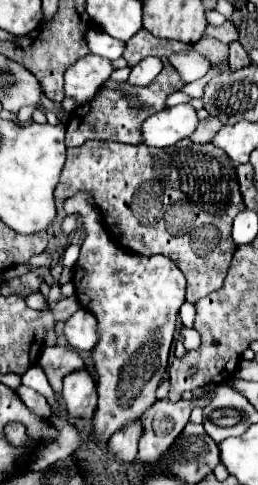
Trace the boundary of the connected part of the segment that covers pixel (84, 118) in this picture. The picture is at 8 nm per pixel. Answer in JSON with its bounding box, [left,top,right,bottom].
[65,64,185,146]

